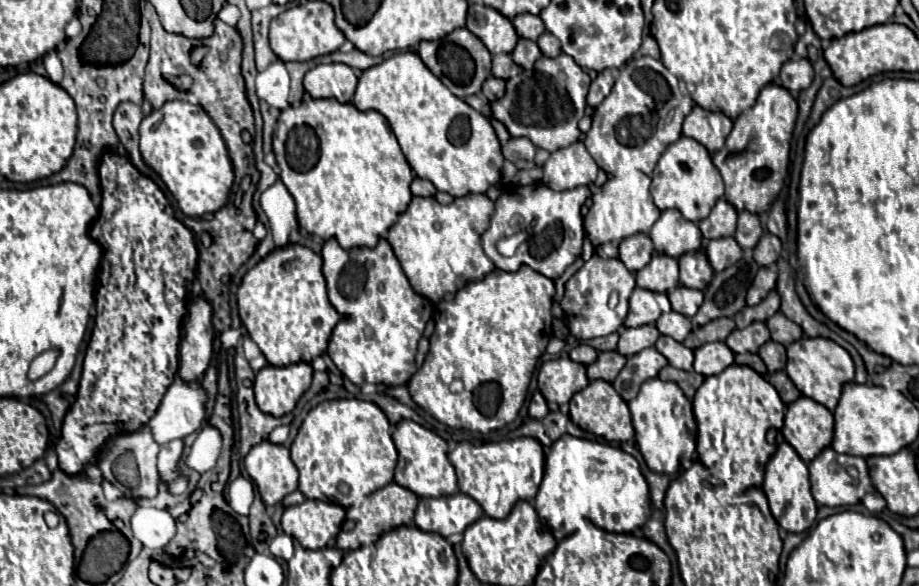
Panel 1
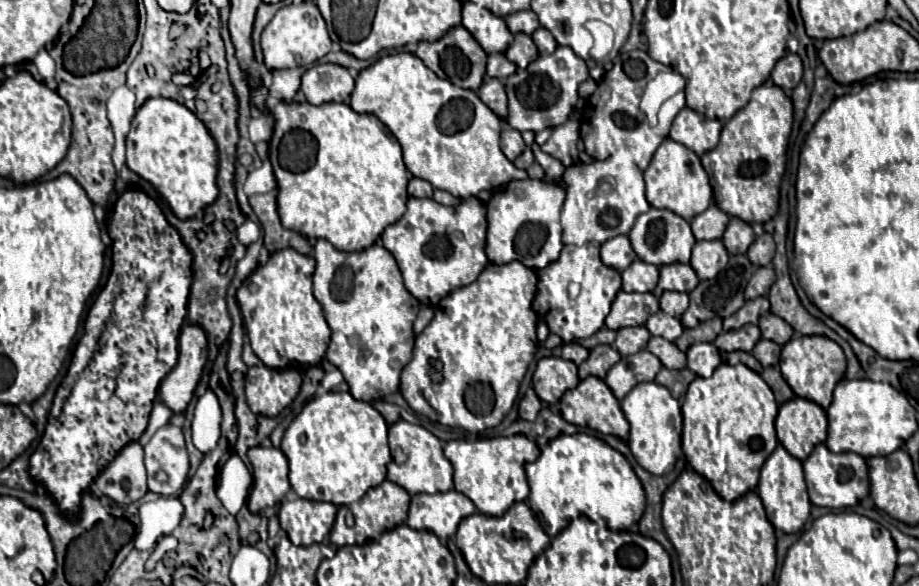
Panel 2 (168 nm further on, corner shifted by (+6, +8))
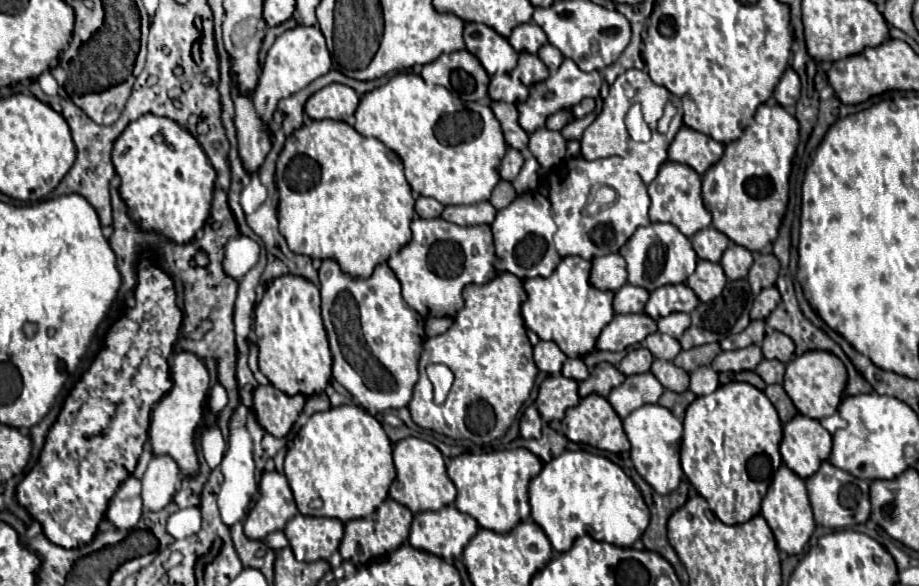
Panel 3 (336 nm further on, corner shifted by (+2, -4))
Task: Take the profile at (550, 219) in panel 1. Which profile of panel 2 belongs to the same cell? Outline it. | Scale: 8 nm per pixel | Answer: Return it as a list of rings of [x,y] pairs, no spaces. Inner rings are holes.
[[[531,178],[521,180],[521,190],[523,196],[517,196],[507,186],[499,188],[487,202],[487,256],[493,264],[507,264],[517,260],[527,268],[539,270],[557,260],[559,252],[563,250],[559,214],[563,208],[565,190],[557,184],[547,184]]]

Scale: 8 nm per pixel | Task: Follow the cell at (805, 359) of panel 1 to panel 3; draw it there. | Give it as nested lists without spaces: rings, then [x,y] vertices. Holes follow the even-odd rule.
[[[805,352],[801,356],[795,356],[787,364],[783,388],[785,388],[787,396],[791,398],[791,402],[795,404],[795,408],[803,416],[821,420],[821,418],[833,416],[837,412],[845,384],[847,384],[847,370],[835,354],[831,354],[831,352]]]

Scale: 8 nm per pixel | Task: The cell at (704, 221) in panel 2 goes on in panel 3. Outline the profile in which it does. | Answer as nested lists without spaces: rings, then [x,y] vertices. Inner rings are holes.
[[[709,226],[705,230],[699,230],[691,238],[691,244],[693,244],[693,248],[695,248],[699,258],[709,260],[709,262],[719,262],[721,254],[729,246],[729,238],[723,232],[719,232],[713,226]]]

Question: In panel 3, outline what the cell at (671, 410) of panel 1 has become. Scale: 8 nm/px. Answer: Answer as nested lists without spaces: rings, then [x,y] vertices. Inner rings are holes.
[[[645,404],[637,410],[633,410],[625,420],[625,434],[631,442],[631,460],[635,470],[655,488],[659,494],[667,494],[675,490],[681,482],[683,470],[679,462],[679,446],[681,446],[681,434],[683,434],[683,424],[673,416],[669,408],[663,408],[659,404]]]

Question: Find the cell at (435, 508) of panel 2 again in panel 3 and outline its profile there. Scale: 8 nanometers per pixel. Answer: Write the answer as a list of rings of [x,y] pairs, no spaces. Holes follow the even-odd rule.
[[[443,506],[441,510],[425,510],[413,516],[409,544],[417,550],[425,550],[447,562],[453,562],[463,554],[465,544],[475,536],[477,530],[479,530],[479,524],[475,518],[471,518],[465,512],[459,512],[455,506]]]

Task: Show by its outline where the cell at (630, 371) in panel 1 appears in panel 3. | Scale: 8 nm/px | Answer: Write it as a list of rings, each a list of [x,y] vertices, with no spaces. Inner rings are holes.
[[[645,372],[627,376],[625,382],[619,384],[619,388],[611,390],[607,400],[611,402],[615,412],[621,418],[625,418],[629,412],[633,412],[643,404],[655,404],[663,394],[663,390],[665,388],[661,386],[661,382],[651,372]]]

